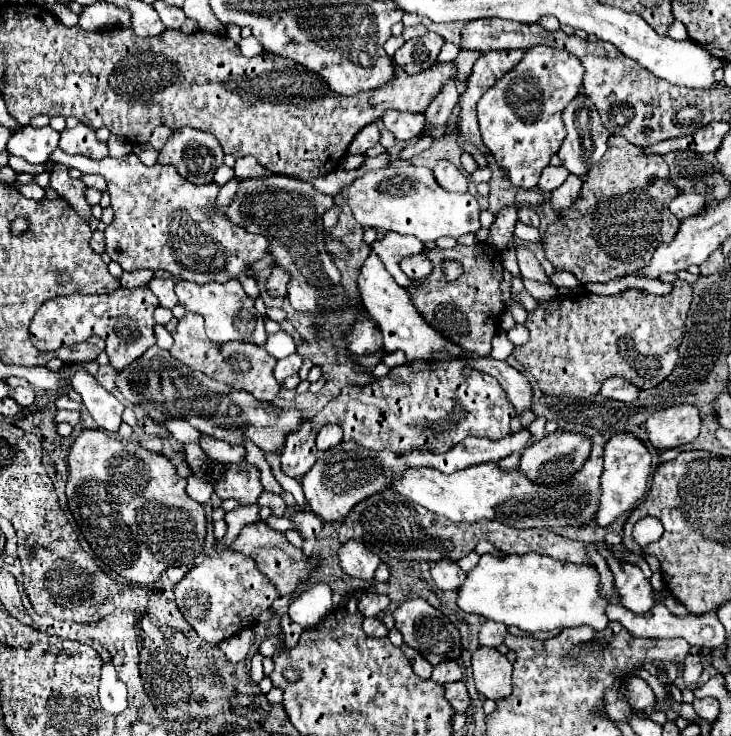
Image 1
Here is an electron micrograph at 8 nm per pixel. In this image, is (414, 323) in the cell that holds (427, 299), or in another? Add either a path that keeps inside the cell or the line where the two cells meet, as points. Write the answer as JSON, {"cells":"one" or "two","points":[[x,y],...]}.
{"cells":"two","points":[[408,289],[413,305],[417,307],[420,314],[429,322],[429,325],[440,331],[445,337],[448,337],[453,343],[463,347],[463,349]]}

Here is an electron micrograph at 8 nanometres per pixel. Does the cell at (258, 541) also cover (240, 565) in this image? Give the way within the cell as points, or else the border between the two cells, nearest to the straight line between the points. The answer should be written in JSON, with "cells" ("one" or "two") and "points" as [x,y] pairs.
{"cells":"two","points":[[229,549],[250,557],[252,562],[257,564],[259,571],[275,586],[280,596]]}

